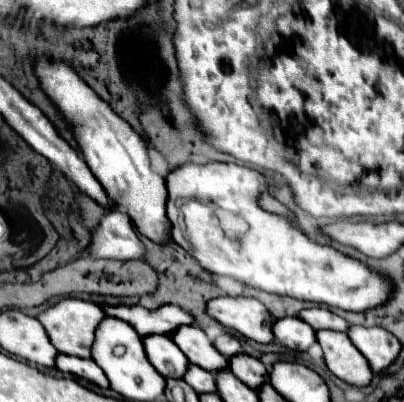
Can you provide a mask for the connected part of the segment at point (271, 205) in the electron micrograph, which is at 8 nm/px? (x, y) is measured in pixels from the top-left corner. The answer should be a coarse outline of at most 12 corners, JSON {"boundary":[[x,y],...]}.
{"boundary":[[268,193],[260,197],[266,211],[294,217],[292,211]]}

